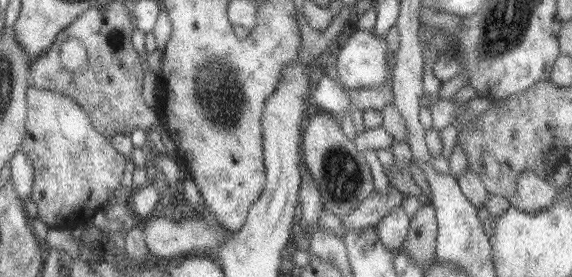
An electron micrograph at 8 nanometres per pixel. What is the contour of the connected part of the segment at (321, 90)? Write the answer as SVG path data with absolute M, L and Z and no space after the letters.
M324 74L317 81L315 89L310 92L311 101L317 105L319 112L330 113L337 121L343 116L346 110L353 111L347 93L342 90L339 83L335 83Z

